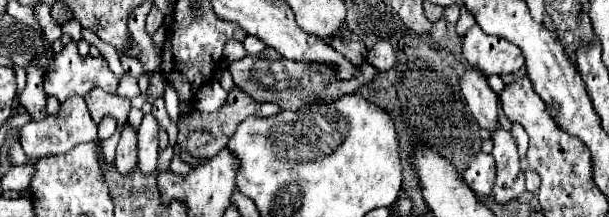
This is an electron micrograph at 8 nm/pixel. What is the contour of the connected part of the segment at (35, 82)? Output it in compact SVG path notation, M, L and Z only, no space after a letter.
M27 65L27 85L19 95L21 105L33 115L33 119L41 119L47 115L45 111L45 91L43 91L43 81L45 81L45 69L37 65Z

